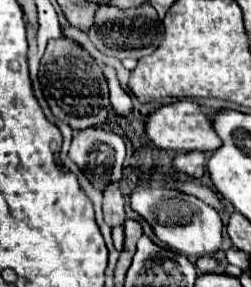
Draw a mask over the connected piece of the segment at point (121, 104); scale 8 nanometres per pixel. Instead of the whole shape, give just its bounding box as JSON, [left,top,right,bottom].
[105,66,131,112]

